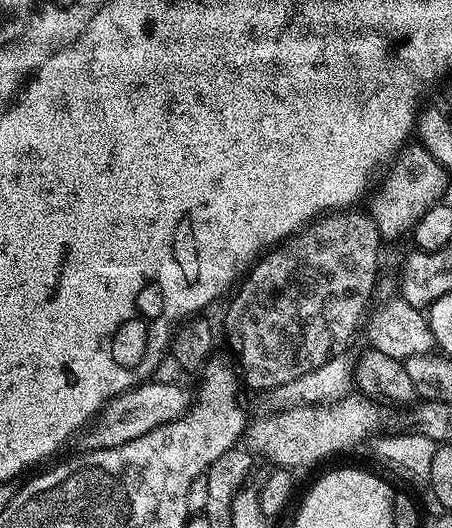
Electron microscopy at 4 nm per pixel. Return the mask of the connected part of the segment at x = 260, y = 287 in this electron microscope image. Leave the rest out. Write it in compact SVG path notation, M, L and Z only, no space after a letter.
M330 211L319 216L310 222L309 225L298 230L292 237L287 237L277 247L271 248L269 252L261 258L262 262L251 271L246 277L246 282L242 285L242 290L234 297L234 302L230 305L230 310L226 313L226 325L238 336L238 341L242 344L242 369L240 377L250 389L278 389L291 385L300 375L308 375L308 371L316 371L316 367L324 367L350 340L354 337L354 332L359 332L364 321L364 312L367 310L370 295L374 291L374 284L378 281L378 228L370 217L369 212L354 213L355 211Z

